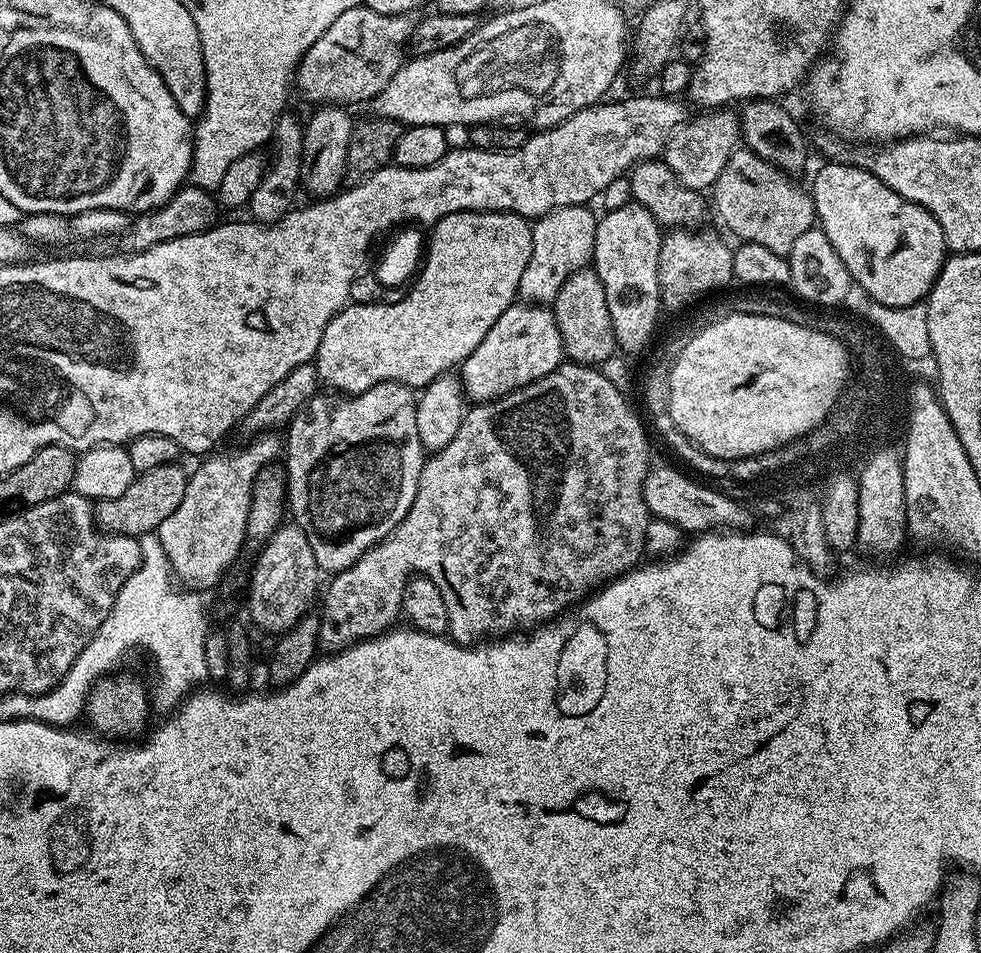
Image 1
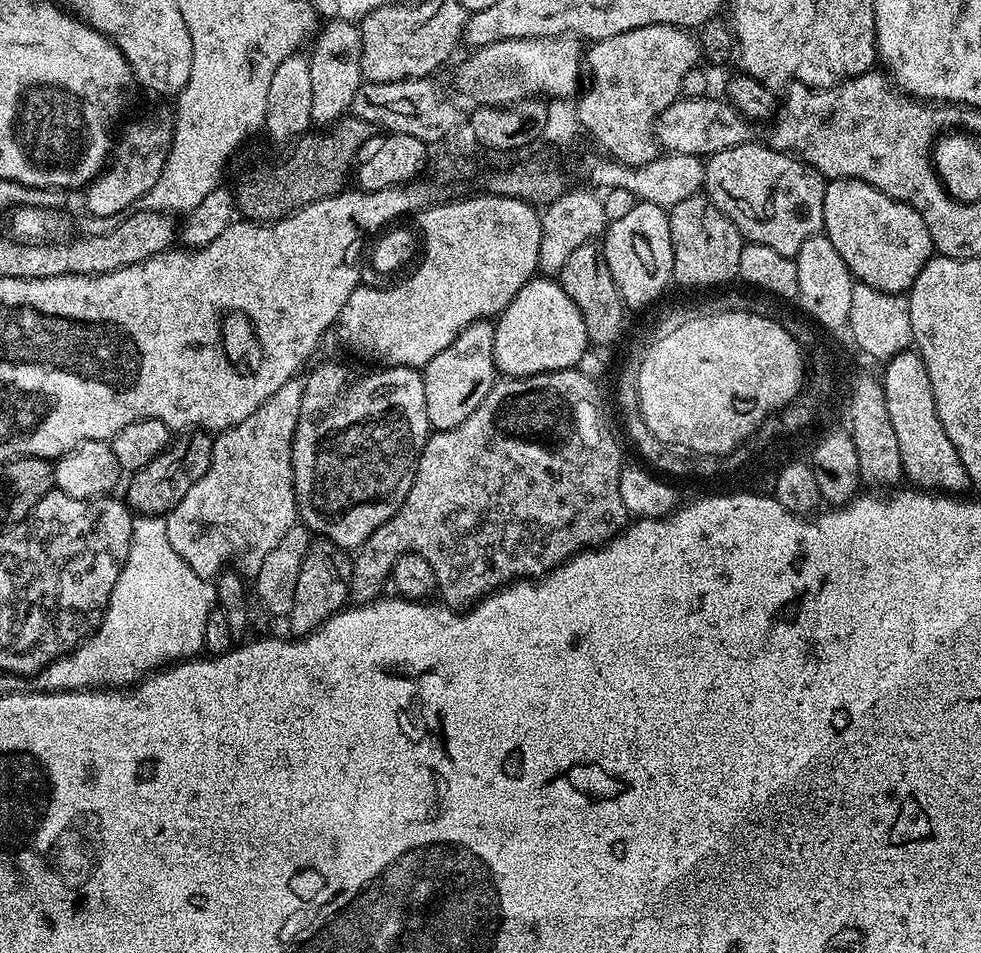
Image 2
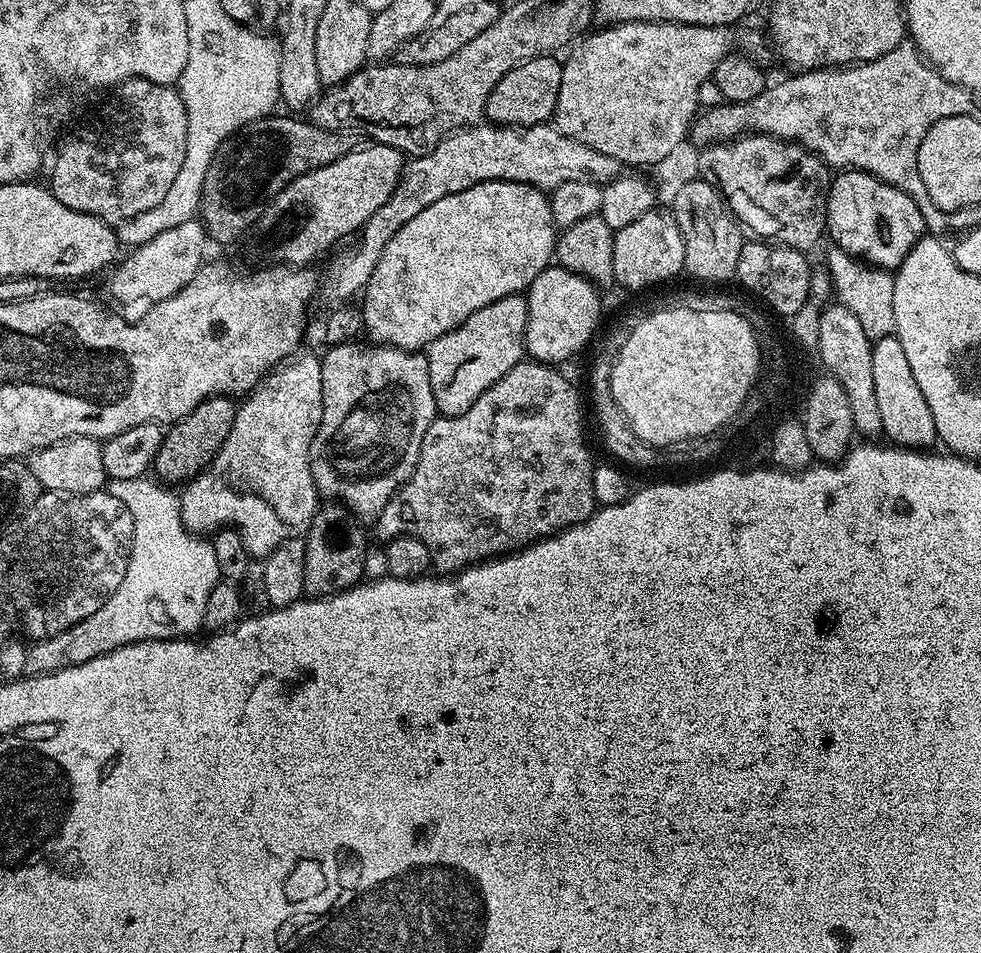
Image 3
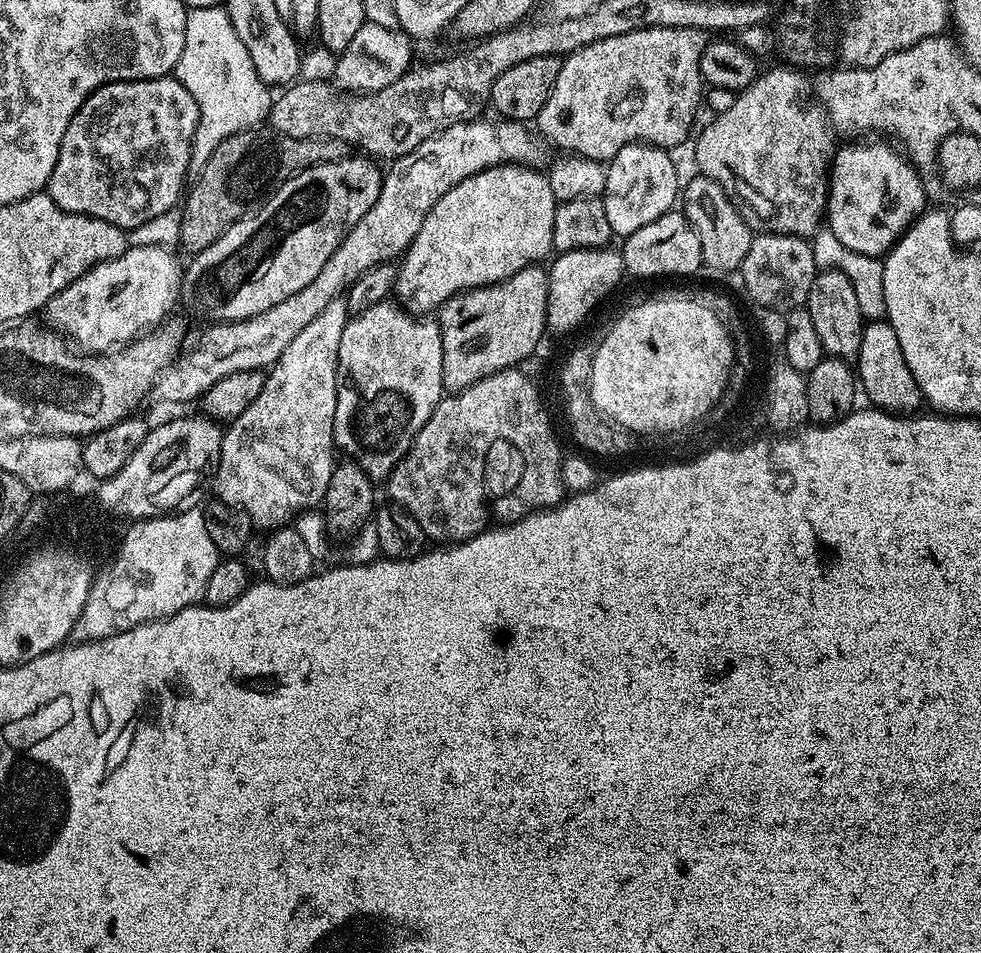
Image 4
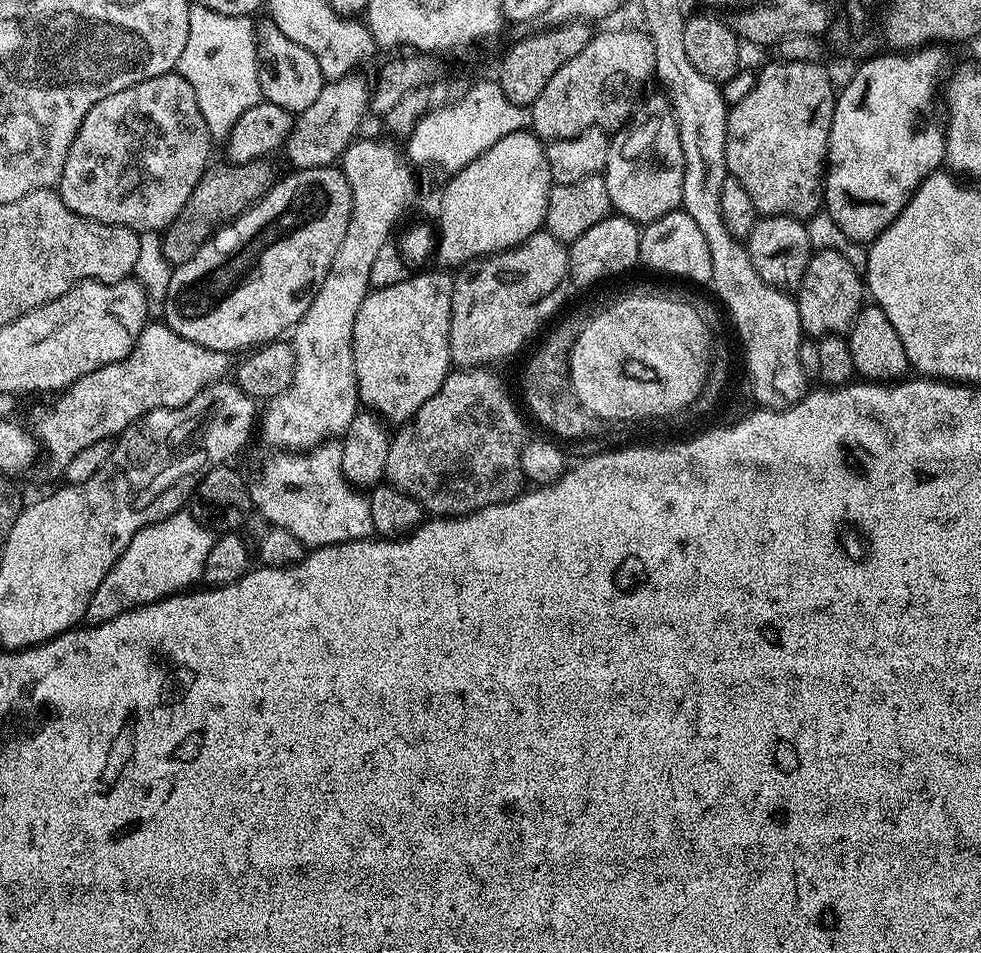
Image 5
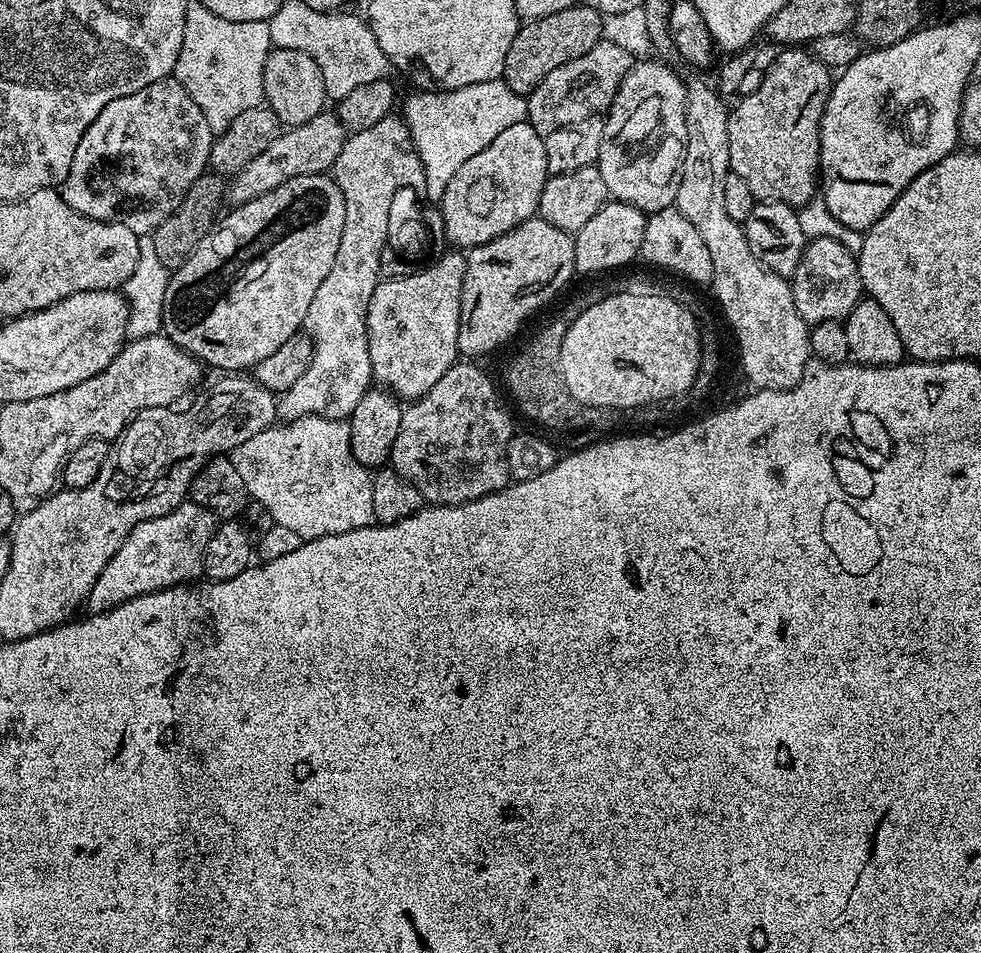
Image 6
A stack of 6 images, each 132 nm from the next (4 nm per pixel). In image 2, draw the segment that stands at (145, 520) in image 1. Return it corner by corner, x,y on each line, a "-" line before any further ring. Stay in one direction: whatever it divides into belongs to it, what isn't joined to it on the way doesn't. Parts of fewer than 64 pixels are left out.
192,430
181,436
184,436
181,440
173,439
167,450
158,454
154,462
150,462
150,466
131,473
129,480
132,481
128,484
126,503
133,513
167,517
174,510
174,506
178,506
178,502
186,498
190,486
194,486
194,482
198,482
198,478
206,474
212,457
213,437
203,430

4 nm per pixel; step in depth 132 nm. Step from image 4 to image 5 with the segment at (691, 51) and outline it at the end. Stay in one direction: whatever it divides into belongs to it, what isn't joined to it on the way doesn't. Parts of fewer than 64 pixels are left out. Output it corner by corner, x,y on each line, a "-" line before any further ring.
647,31
640,32
599,32
592,37
592,41
575,58
570,58
550,82
546,82
546,90
538,94
538,98
530,106
532,109
531,131
539,135
541,141
569,140
591,128
603,130
620,130
633,119
632,111
648,84
653,79
656,70
654,58
654,42

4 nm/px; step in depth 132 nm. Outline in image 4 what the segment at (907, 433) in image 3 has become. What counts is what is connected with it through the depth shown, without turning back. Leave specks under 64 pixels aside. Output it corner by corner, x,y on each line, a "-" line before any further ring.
887,319
874,320
865,323
862,330
862,346
858,350
854,361
854,371
858,377
859,387
869,396
875,407
893,414
912,414
917,411
919,404
925,403
920,393
918,382
914,382
914,374
910,374
910,366
906,366
906,357
902,354
902,346
898,343
898,334
894,334
894,326
888,324

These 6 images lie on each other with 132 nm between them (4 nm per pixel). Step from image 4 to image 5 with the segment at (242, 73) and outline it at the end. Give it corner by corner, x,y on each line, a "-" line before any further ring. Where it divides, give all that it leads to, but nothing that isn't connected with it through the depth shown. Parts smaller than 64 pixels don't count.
193,3
189,7
190,30
186,34
186,47
175,71
179,72
194,89
198,110
206,118
213,141
227,141
230,130
250,106
261,103
262,93
256,65
256,38
254,24
249,17
218,14

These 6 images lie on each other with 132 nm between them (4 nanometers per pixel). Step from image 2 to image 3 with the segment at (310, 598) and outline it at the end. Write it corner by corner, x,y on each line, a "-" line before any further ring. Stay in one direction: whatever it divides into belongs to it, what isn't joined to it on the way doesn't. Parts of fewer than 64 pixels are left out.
324,502
317,507
303,537
306,550
304,591
312,598
327,598
336,592
355,588
365,579
364,567
370,564
370,543
360,529
361,521
339,502

